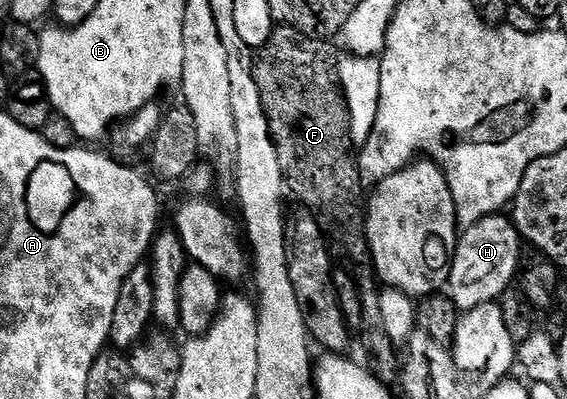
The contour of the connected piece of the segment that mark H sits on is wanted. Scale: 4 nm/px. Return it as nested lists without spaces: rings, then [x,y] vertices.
[[[505,214],[490,215],[482,219],[472,229],[461,232],[454,257],[450,265],[448,294],[459,312],[476,309],[476,305],[501,300],[511,290],[513,281],[520,271],[518,258],[522,255],[523,240],[517,229]]]

